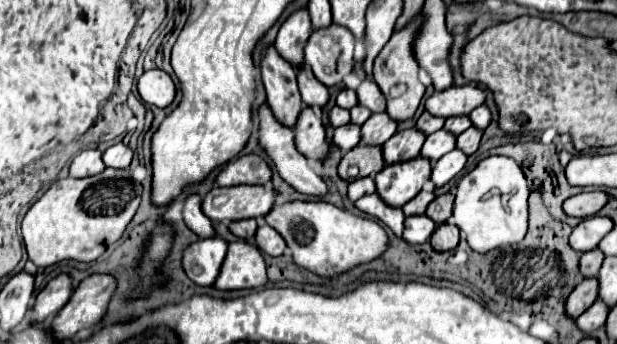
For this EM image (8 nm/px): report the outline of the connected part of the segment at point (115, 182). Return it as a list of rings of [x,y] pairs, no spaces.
[[[106,168],[98,176],[88,176],[88,178],[80,178],[80,180],[68,176],[64,180],[56,180],[44,192],[44,196],[32,204],[32,208],[24,216],[22,236],[24,236],[26,250],[28,250],[28,258],[40,268],[52,266],[52,264],[62,262],[62,260],[76,260],[76,262],[96,260],[98,256],[104,254],[108,244],[114,244],[116,240],[120,240],[122,232],[126,230],[126,226],[130,224],[132,216],[138,210],[140,194],[142,194],[142,186],[136,184],[128,176],[128,170]]]

